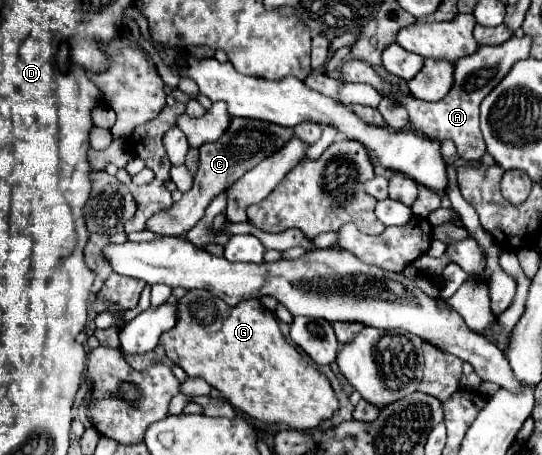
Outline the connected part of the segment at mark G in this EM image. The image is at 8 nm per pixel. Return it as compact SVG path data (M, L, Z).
M189 290L177 306L177 326L161 336L161 344L165 346L167 358L173 364L181 366L187 376L199 376L209 386L217 388L221 396L235 408L265 424L285 424L291 430L311 430L323 420L329 420L339 410L339 400L327 376L321 374L315 366L311 366L307 358L283 338L277 318L273 316L273 312L265 310L259 300L227 306L219 298L211 298L211 294L207 294L205 290Z

